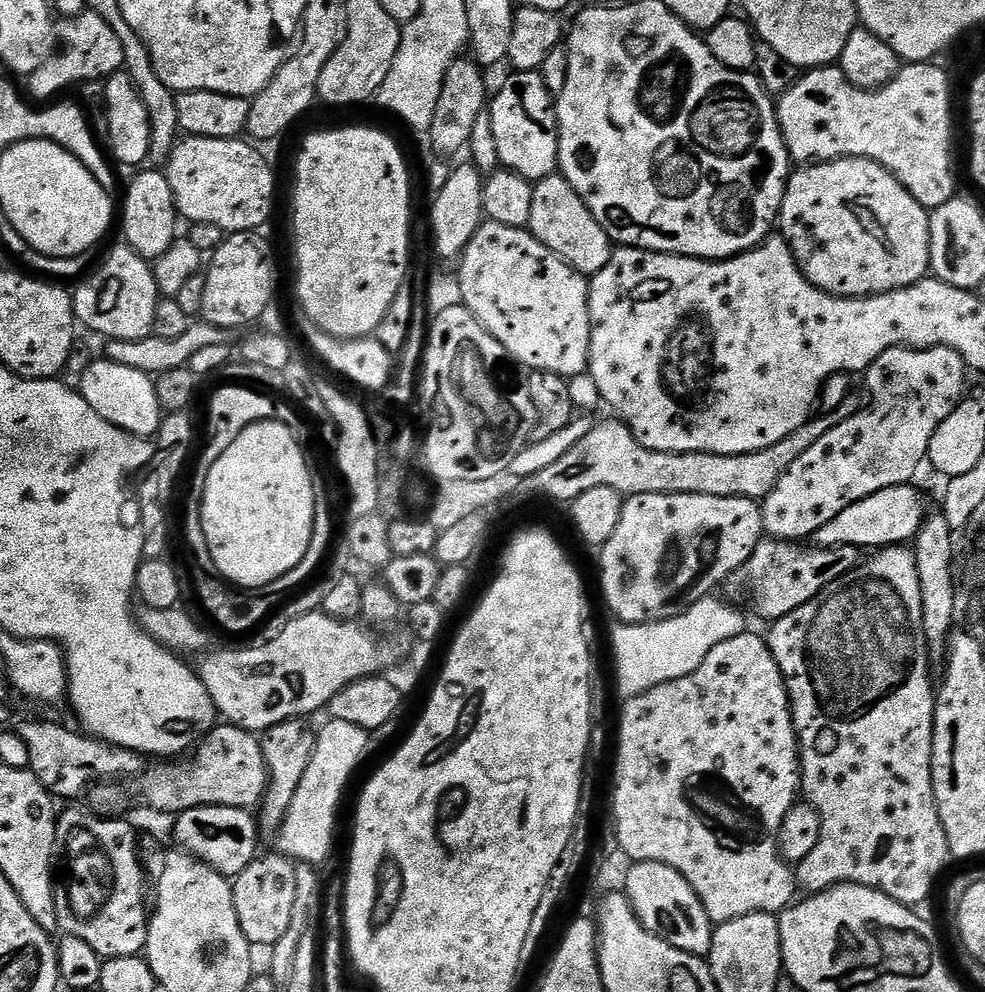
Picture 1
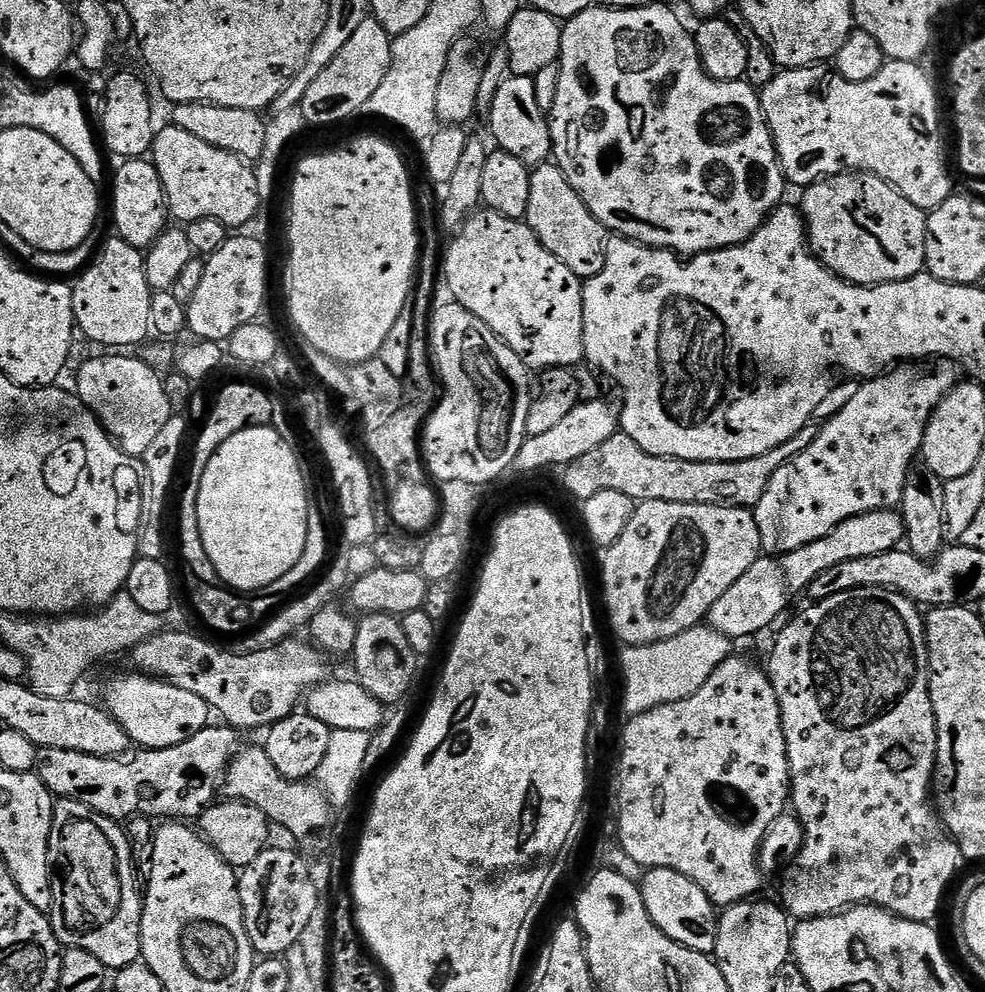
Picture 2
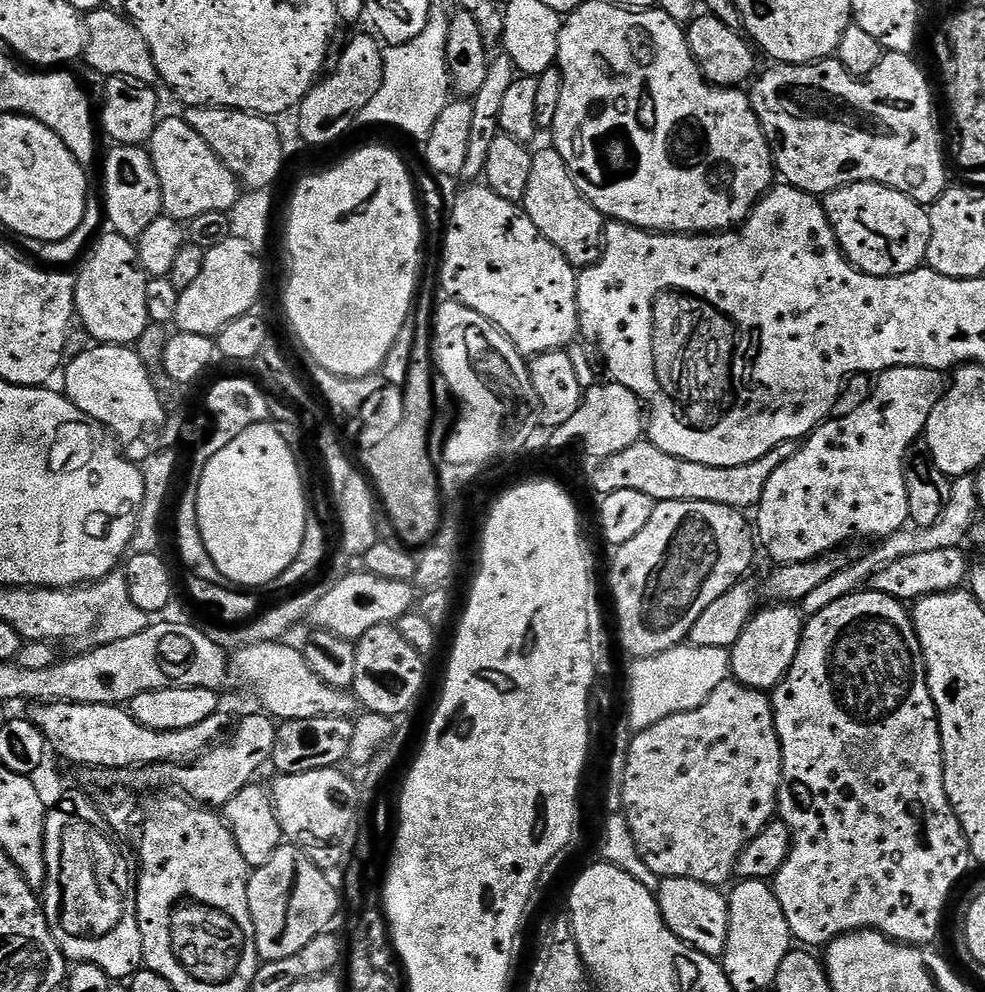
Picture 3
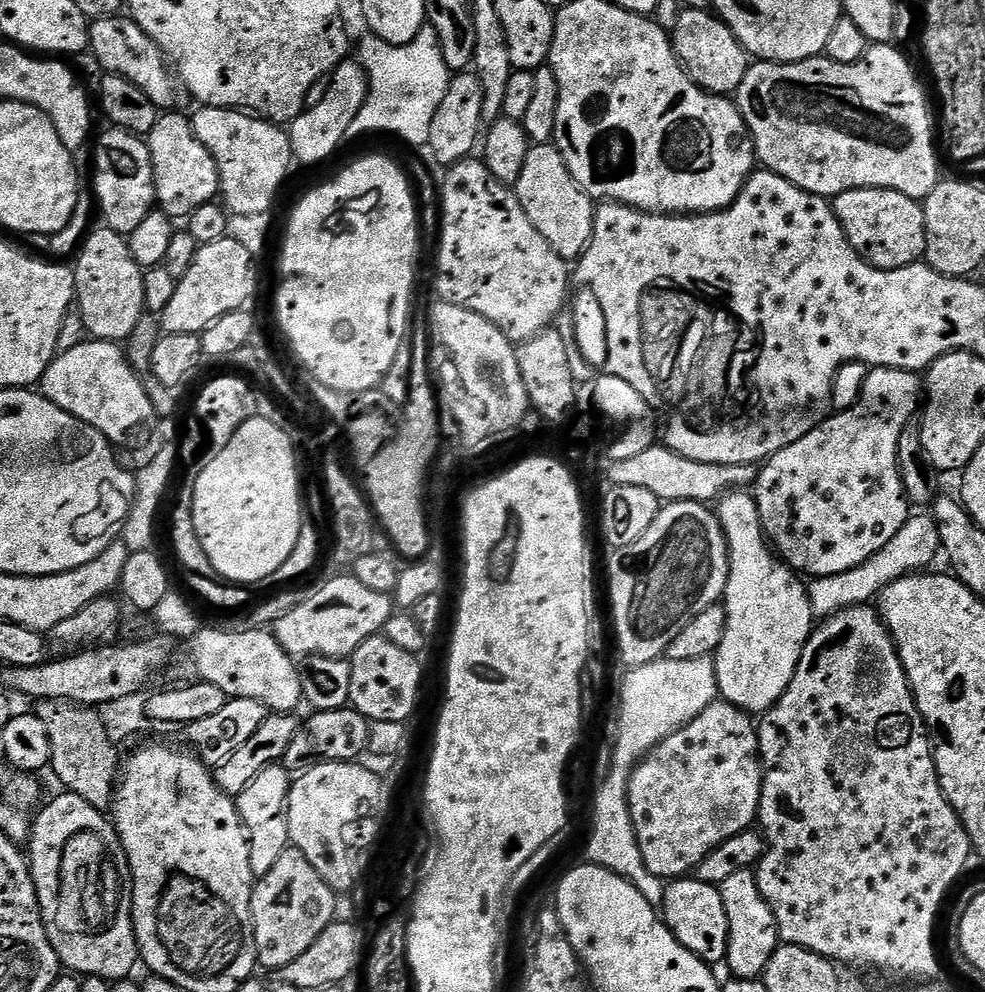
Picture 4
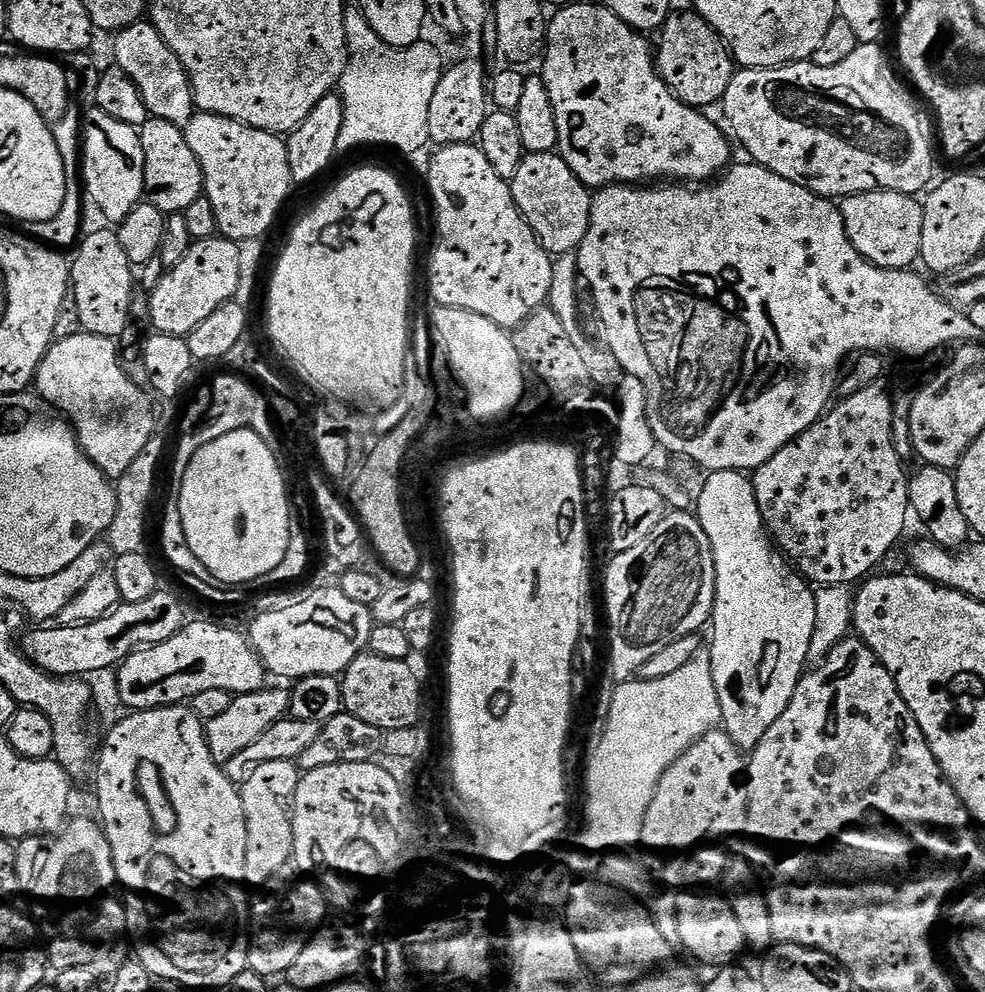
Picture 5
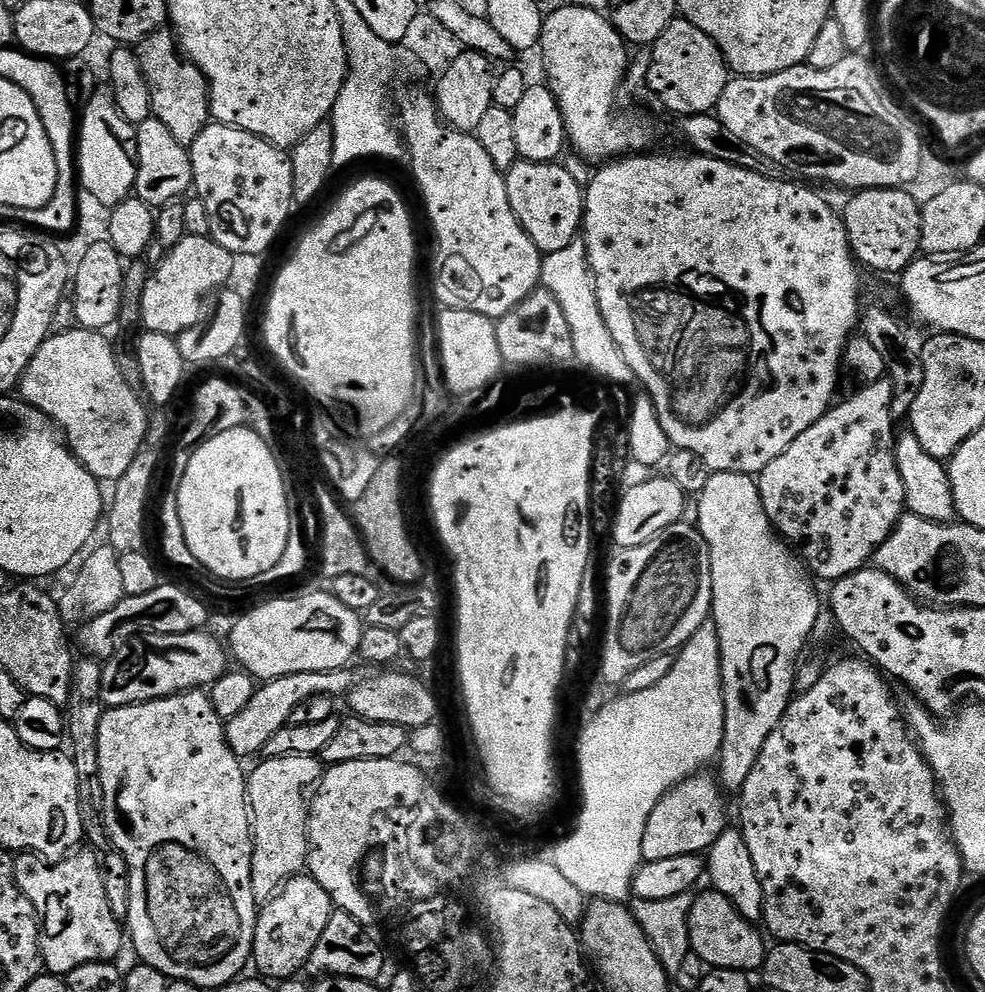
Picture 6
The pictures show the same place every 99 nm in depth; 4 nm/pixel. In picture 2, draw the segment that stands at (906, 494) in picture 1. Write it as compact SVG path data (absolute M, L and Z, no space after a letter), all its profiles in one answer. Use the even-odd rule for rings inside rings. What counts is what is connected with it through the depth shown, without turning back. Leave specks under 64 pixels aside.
M879 508L846 518L846 522L834 526L830 534L806 546L798 546L798 550L783 554L761 554L754 566L750 566L750 570L746 570L746 574L742 574L742 578L738 578L738 582L734 582L734 586L730 586L730 590L726 590L726 594L722 594L714 606L710 606L707 623L734 642L740 642L747 636L756 636L760 631L768 630L779 613L791 609L792 603L803 592L805 595L809 591L818 574L854 558L893 551L899 545L896 543L904 539L904 518L899 511Z

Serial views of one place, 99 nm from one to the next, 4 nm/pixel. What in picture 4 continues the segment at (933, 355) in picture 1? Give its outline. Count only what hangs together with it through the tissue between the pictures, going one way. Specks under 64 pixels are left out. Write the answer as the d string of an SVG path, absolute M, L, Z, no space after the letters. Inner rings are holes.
M873 367L869 372L856 403L845 412L829 415L798 442L768 457L756 478L754 495L764 535L793 572L808 578L842 574L862 566L902 530L910 517L910 501L904 495L898 466L898 438L921 407L922 380L917 373L901 368Z

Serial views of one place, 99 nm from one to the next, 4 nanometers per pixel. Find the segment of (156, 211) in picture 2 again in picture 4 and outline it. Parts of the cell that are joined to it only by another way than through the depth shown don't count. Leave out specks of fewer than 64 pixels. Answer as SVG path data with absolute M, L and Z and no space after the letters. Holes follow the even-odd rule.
M115 126L107 130L109 132L102 133L100 141L96 144L96 192L94 191L94 196L98 201L99 215L100 212L104 215L103 223L118 233L127 234L138 230L142 218L146 218L146 214L154 211L156 187L152 173L152 159L148 153L147 143L141 137Z

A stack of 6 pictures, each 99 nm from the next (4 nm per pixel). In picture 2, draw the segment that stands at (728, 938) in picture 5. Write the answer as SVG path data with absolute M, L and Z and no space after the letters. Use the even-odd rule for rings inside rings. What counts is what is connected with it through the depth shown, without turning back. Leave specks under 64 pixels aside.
M669 868L647 869L643 880L639 881L639 886L642 902L646 902L646 910L654 926L658 926L662 934L695 952L715 953L718 909L710 902L702 886L686 878L686 874L678 874Z

